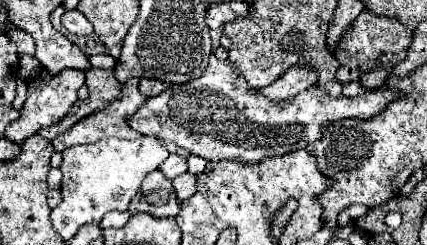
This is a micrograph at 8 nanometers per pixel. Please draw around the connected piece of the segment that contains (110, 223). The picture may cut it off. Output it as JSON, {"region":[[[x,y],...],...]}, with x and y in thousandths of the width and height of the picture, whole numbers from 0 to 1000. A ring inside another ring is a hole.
{"region":[[[260,861],[260,869],[251,869],[251,878],[241,886],[237,927],[241,927],[241,935],[251,935],[251,927],[288,927],[288,918],[302,902],[302,886],[307,886],[302,861],[288,861],[288,869]]]}

